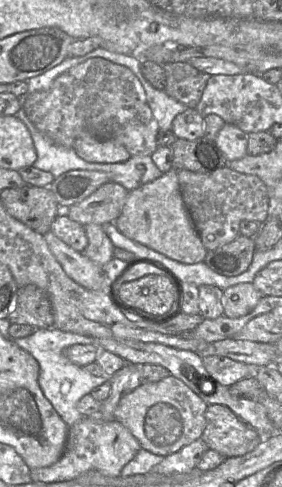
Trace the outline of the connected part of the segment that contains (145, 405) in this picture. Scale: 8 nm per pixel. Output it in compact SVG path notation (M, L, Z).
M169 375L158 382L142 383L122 397L113 419L127 427L142 449L166 457L201 438L208 405L180 379Z

